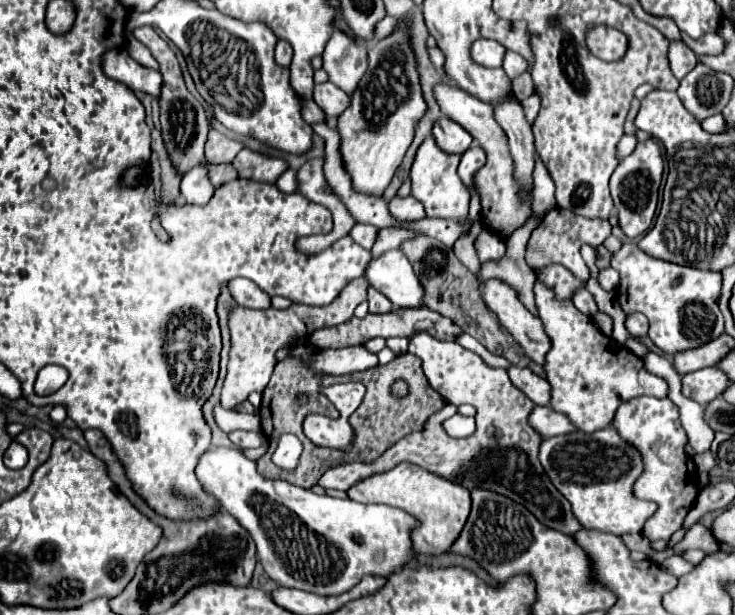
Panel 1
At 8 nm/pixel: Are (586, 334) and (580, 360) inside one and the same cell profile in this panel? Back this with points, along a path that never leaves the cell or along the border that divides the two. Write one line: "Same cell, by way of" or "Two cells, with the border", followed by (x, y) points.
Same cell, by way of (589, 348)

